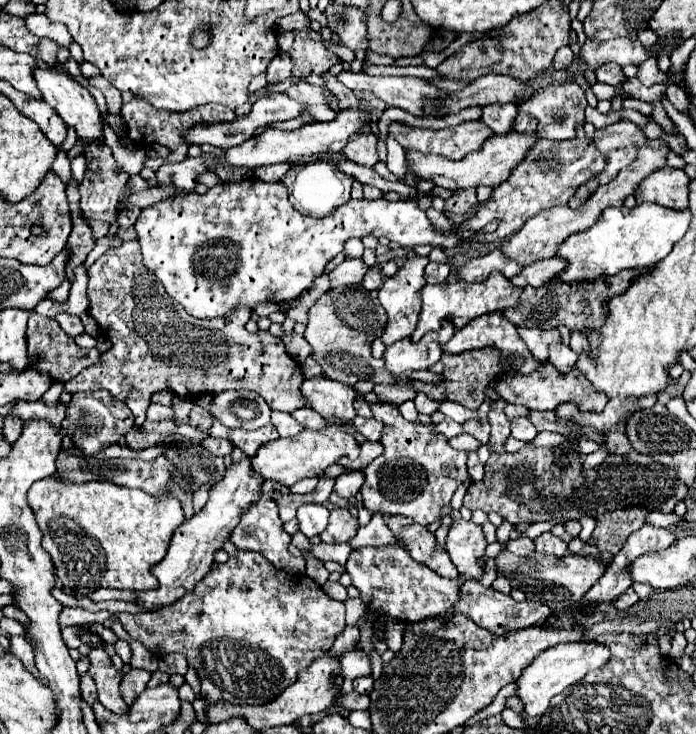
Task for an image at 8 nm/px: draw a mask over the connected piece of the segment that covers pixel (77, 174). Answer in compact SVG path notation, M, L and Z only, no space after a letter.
M82 154L77 155L71 162L72 177L77 181L78 184L81 184L85 169L86 161Z

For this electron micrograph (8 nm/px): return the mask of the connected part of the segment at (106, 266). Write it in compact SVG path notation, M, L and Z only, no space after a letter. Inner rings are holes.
M138 240L124 242L120 248L110 248L104 256L100 256L88 268L88 314L98 322L100 330L112 342L112 348L104 352L98 364L82 370L76 378L66 382L68 392L90 392L90 390L106 390L112 398L122 400L134 414L136 424L142 426L146 420L146 408L150 406L150 396L158 390L170 390L182 398L196 394L218 394L226 390L254 390L258 392L272 410L292 412L296 408L308 406L306 398L300 392L304 382L304 374L300 364L292 360L284 348L284 342L270 332L250 334L246 330L246 322L250 318L250 308L238 306L230 310L222 318L214 320L194 320L194 316L186 314L186 310L166 296L160 280L154 278L152 272L146 272L142 264L141 247Z

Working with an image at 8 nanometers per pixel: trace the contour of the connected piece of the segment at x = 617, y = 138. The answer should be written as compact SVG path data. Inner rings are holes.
M622 120L618 124L596 130L594 132L594 144L598 144L598 150L608 156L608 166L604 168L604 172L598 178L594 178L594 180L586 182L584 186L580 186L576 190L576 194L570 198L568 206L570 208L582 206L598 186L608 184L610 180L614 180L616 174L624 166L634 162L636 150L642 146L644 138L646 136L642 134L642 130L630 120Z

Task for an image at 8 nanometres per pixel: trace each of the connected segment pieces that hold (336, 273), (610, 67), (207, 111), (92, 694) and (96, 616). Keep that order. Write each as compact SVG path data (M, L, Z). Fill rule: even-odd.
M344 260L338 264L332 274L330 274L330 290L340 288L340 286L350 286L350 284L360 284L368 266L362 260Z
M606 62L602 66L598 66L598 72L596 72L596 78L598 82L602 84L610 84L610 86L620 86L620 82L624 80L622 76L622 68L614 62Z
M134 98L132 102L122 104L122 118L126 122L126 136L136 144L162 144L170 150L170 162L182 162L188 156L188 144L184 132L196 124L216 124L230 122L236 118L234 110L222 108L222 104L206 104L206 108L194 108L194 112L158 112L146 104L146 100Z
M84 674L84 676L80 678L80 694L82 694L82 700L86 700L88 704L98 702L96 688L94 688L94 680L90 680L88 674Z
M64 607L60 614L60 628L66 626L78 626L78 624L102 624L108 620L112 614L102 610L102 612L88 612L81 607Z

